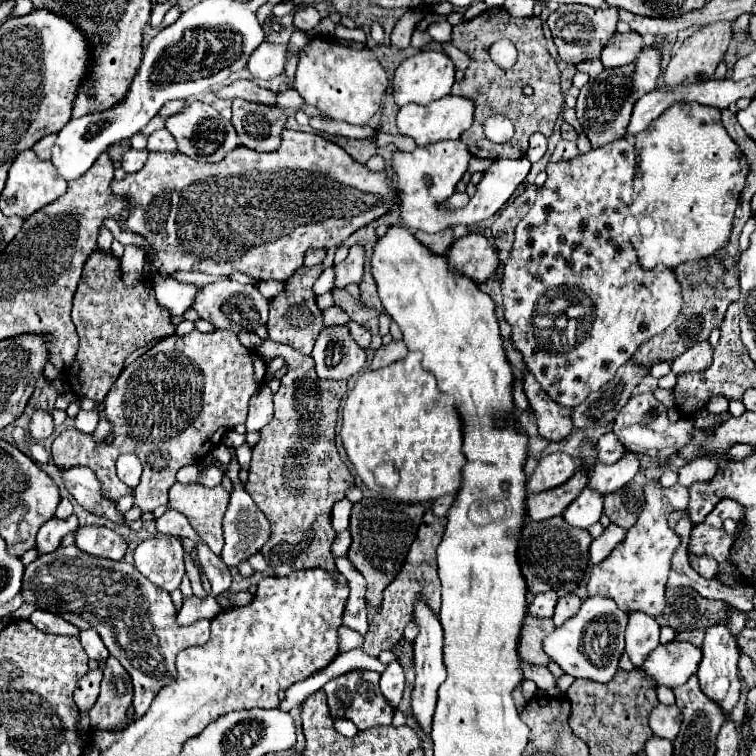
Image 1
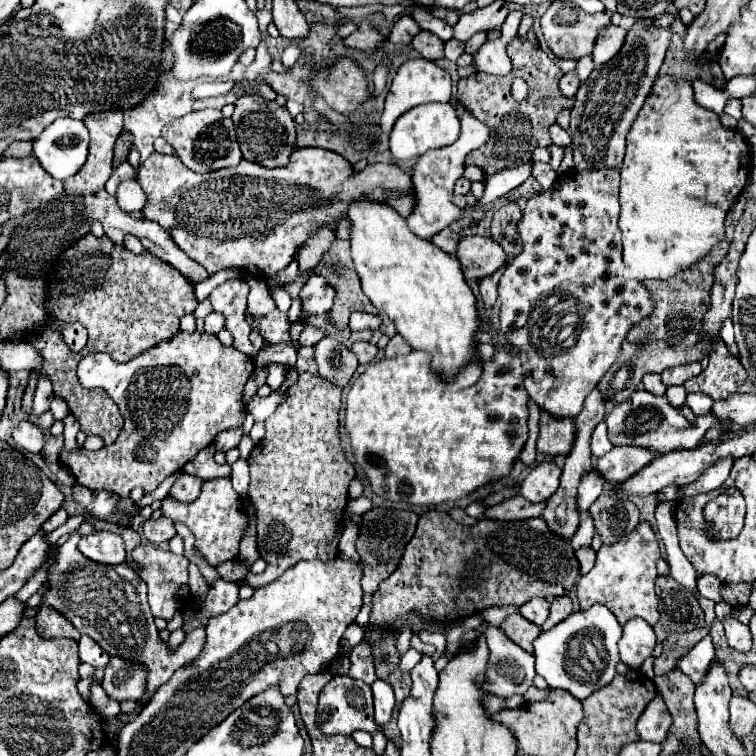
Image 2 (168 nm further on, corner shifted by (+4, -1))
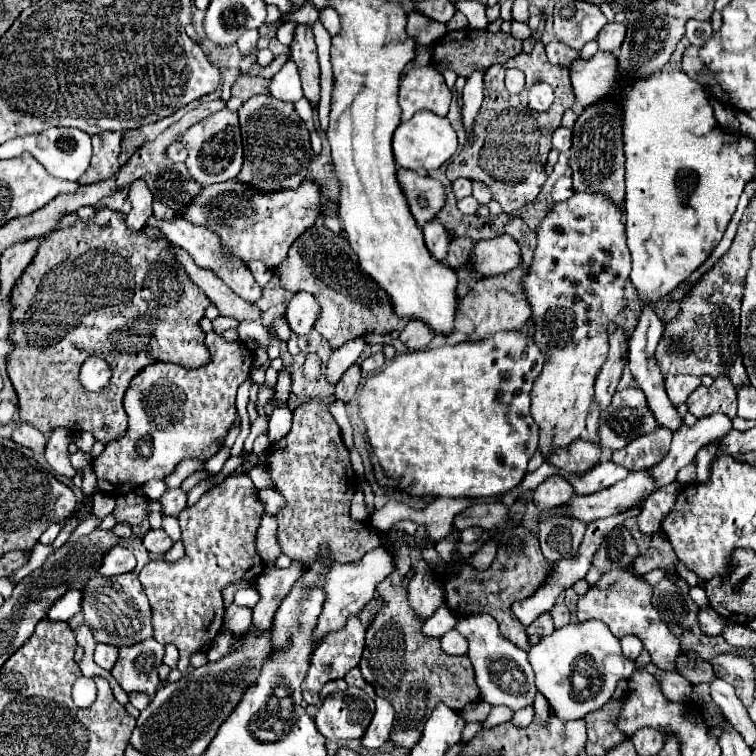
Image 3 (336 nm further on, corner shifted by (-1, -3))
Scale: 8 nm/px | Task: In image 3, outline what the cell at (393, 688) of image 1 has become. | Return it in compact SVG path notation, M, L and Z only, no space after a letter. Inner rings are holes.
M376 697L376 713L374 713L370 727L366 729L366 733L362 737L362 745L368 749L378 749L388 739L392 723L394 723L392 705L388 701L384 701L382 697Z

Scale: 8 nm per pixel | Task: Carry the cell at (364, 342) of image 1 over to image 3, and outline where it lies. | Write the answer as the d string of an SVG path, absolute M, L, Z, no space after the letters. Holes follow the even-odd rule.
M372 353L370 357L366 357L364 361L362 361L362 371L364 373L372 373L372 371L378 371L382 365L384 365L384 361L386 361L386 357L384 357L384 353Z

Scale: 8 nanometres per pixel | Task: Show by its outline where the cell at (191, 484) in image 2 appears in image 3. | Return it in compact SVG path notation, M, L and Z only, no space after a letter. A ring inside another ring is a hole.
M176 487L176 489L168 489L162 497L160 497L160 503L162 503L162 507L164 507L164 515L172 515L172 517L178 517L178 513L182 511L182 509L186 509L186 505L188 505L188 493L184 491L184 489L180 489L180 487Z

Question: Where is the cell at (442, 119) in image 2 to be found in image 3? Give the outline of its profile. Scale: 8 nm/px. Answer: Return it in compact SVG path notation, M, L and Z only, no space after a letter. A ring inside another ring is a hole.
M428 109L416 113L410 121L400 123L398 129L394 131L392 139L392 149L394 149L394 159L398 167L412 169L412 171L430 171L438 169L444 161L448 161L458 147L456 131L452 129L448 117L440 117L436 113L428 113Z

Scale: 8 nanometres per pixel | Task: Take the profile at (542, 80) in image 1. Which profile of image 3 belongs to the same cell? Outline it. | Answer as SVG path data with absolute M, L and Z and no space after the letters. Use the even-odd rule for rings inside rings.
M538 41L530 55L520 53L504 65L492 65L484 75L484 103L474 121L474 133L460 151L454 155L446 177L450 181L458 177L466 177L472 181L482 181L490 191L492 199L496 199L506 213L520 209L524 203L534 201L546 181L546 157L552 149L552 133L560 127L562 113L566 109L574 109L576 97L572 97L572 85L568 81L568 69L564 65L552 65L544 53L544 45ZM516 67L526 75L526 87L532 87L536 81L544 81L554 89L552 109L544 113L536 113L528 109L528 89L520 95L510 95L504 87L506 69Z

